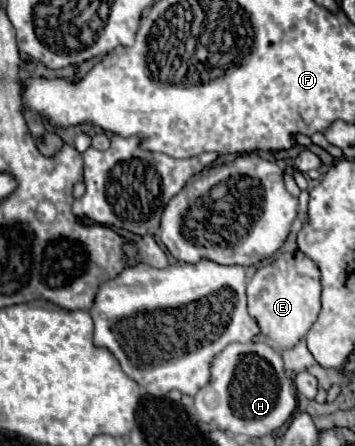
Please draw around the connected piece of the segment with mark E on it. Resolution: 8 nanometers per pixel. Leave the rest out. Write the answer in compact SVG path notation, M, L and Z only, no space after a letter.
M283 253L273 263L261 267L247 283L249 313L257 319L261 333L277 343L279 349L293 347L307 335L321 309L321 271L305 253Z

